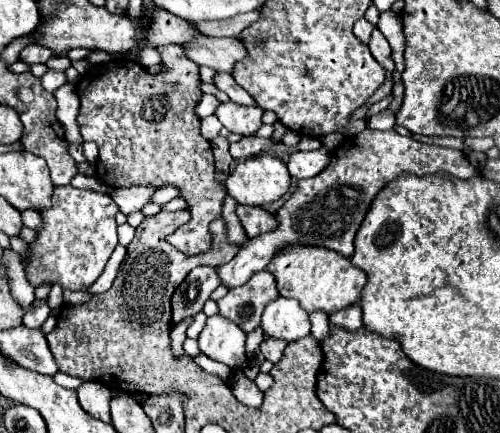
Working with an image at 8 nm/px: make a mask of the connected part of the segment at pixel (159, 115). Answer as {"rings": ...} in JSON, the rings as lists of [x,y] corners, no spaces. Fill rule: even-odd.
{"rings":[[[171,44],[171,48],[169,46],[157,46],[157,48],[159,54],[163,56],[163,64],[167,66],[167,70],[157,76],[149,74],[141,64],[124,59],[121,59],[121,62],[117,61],[117,65],[116,61],[113,61],[112,67],[106,64],[93,65],[95,74],[85,76],[83,84],[79,86],[81,110],[77,116],[77,124],[83,140],[93,140],[99,146],[95,174],[107,186],[127,188],[131,184],[159,184],[159,186],[177,186],[181,190],[181,196],[189,204],[191,220],[187,222],[187,228],[177,228],[165,240],[183,254],[195,256],[211,250],[213,238],[209,232],[209,224],[211,220],[221,216],[225,188],[221,188],[215,180],[211,144],[201,136],[199,132],[201,122],[195,116],[195,104],[199,102],[199,96],[203,96],[203,92],[199,90],[199,82],[201,82],[199,68],[197,64],[191,64],[191,60],[183,56],[183,48],[179,44]]]}

